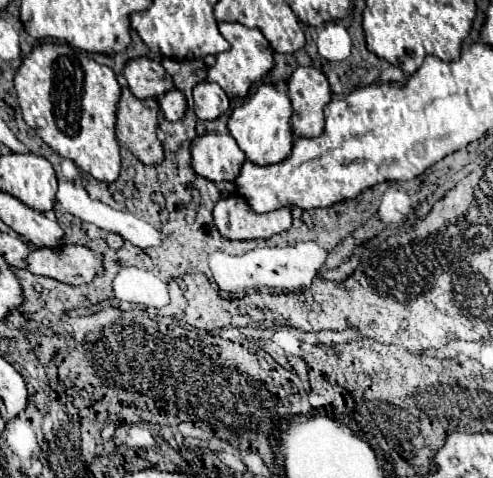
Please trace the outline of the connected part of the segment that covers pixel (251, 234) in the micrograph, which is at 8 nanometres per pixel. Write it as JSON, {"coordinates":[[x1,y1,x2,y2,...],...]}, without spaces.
{"coordinates":[[226,193,216,203,212,215,218,231,226,239,266,239,288,231,292,225,288,207,260,215,238,193]]}

